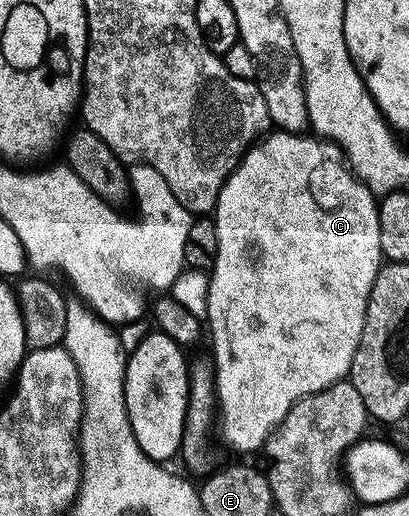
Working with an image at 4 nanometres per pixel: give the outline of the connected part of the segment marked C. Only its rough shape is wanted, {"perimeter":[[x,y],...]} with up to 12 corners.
{"perimeter":[[335,143],[216,202],[218,431],[263,452],[352,374],[385,262]]}

